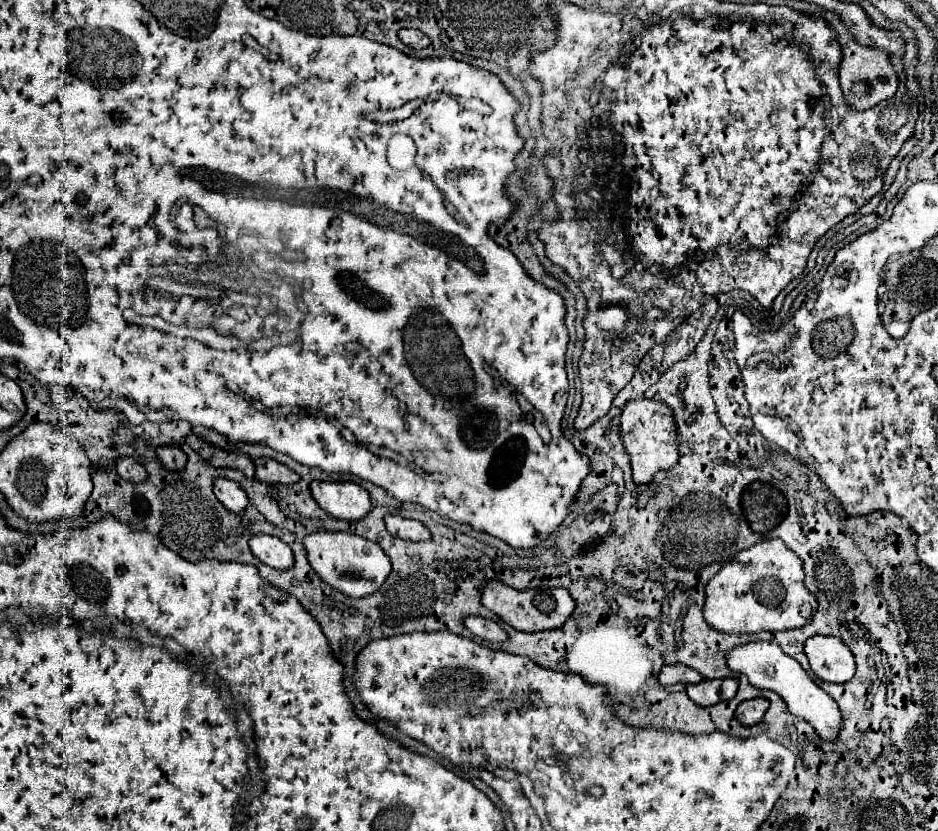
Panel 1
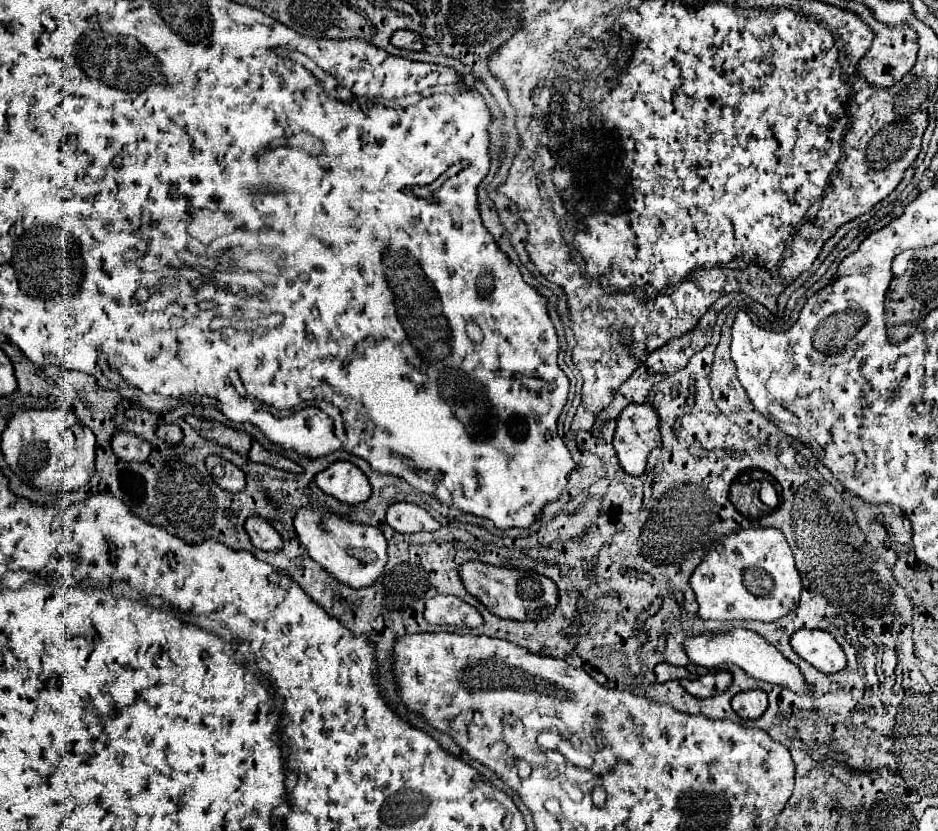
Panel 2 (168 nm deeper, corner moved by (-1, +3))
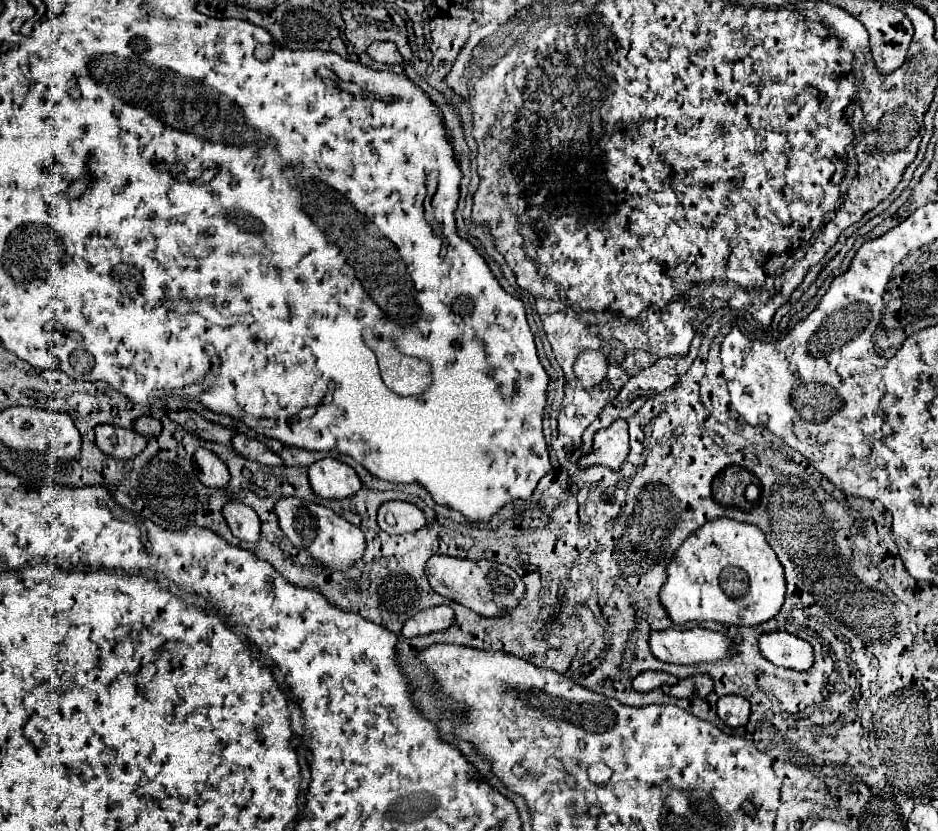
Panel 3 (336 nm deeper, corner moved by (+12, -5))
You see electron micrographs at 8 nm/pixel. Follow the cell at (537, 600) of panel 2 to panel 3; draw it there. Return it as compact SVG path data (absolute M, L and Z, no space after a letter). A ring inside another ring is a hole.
M433 556L429 558L425 572L431 588L437 594L463 604L485 618L509 614L519 606L519 602L525 596L525 584L521 576L517 576L515 570L499 562L489 562L489 560L471 562L471 560L457 560L451 556Z

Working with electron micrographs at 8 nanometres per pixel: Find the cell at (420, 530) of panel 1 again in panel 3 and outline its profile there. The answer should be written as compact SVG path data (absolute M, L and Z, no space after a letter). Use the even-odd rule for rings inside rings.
M385 502L379 508L377 524L387 534L409 534L427 526L423 512L409 502Z

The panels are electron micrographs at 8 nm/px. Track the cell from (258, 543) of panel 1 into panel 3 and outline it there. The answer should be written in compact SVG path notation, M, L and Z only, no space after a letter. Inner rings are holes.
M229 502L229 506L225 506L225 520L235 538L247 540L247 542L259 542L261 538L259 518L253 508L241 502Z

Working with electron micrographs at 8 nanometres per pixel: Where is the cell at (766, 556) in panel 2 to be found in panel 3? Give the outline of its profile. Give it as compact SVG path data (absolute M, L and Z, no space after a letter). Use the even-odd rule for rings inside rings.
M717 518L693 532L673 556L667 576L669 578L661 588L661 602L675 624L713 620L735 626L757 626L771 620L781 610L785 600L783 566L773 548L767 544L765 534L753 524L743 524L729 518Z

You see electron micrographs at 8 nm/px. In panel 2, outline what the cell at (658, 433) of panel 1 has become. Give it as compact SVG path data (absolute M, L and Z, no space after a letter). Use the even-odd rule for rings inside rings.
M628 404L616 418L616 434L612 444L620 466L632 476L642 476L650 450L662 444L654 406Z

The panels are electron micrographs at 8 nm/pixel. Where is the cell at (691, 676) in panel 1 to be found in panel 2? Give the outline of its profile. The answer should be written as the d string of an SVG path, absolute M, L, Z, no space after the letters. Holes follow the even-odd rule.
M658 664L656 670L656 682L668 682L668 680L682 680L682 678L688 678L688 680L694 680L696 674L690 672L688 668L682 668L682 666L672 666L672 664Z

